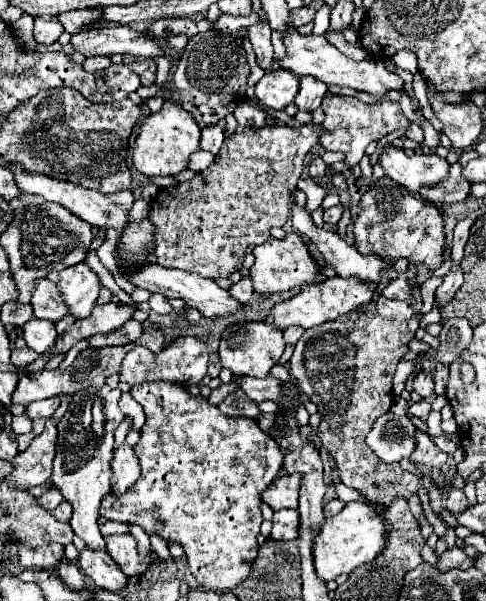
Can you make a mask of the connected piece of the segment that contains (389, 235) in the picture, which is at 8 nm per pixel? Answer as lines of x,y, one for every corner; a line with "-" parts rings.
389,177
375,181
361,199
361,211
353,225
355,243
363,245
363,255
377,255
383,259
407,259
413,265
423,263
427,269
435,271
441,267
441,257
445,251
443,217
435,205
415,199
405,187
393,183

